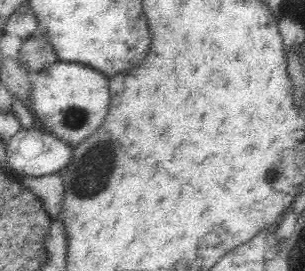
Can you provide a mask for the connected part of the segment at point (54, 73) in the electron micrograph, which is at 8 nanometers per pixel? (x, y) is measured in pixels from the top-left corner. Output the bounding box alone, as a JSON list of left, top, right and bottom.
[30,61,111,148]

